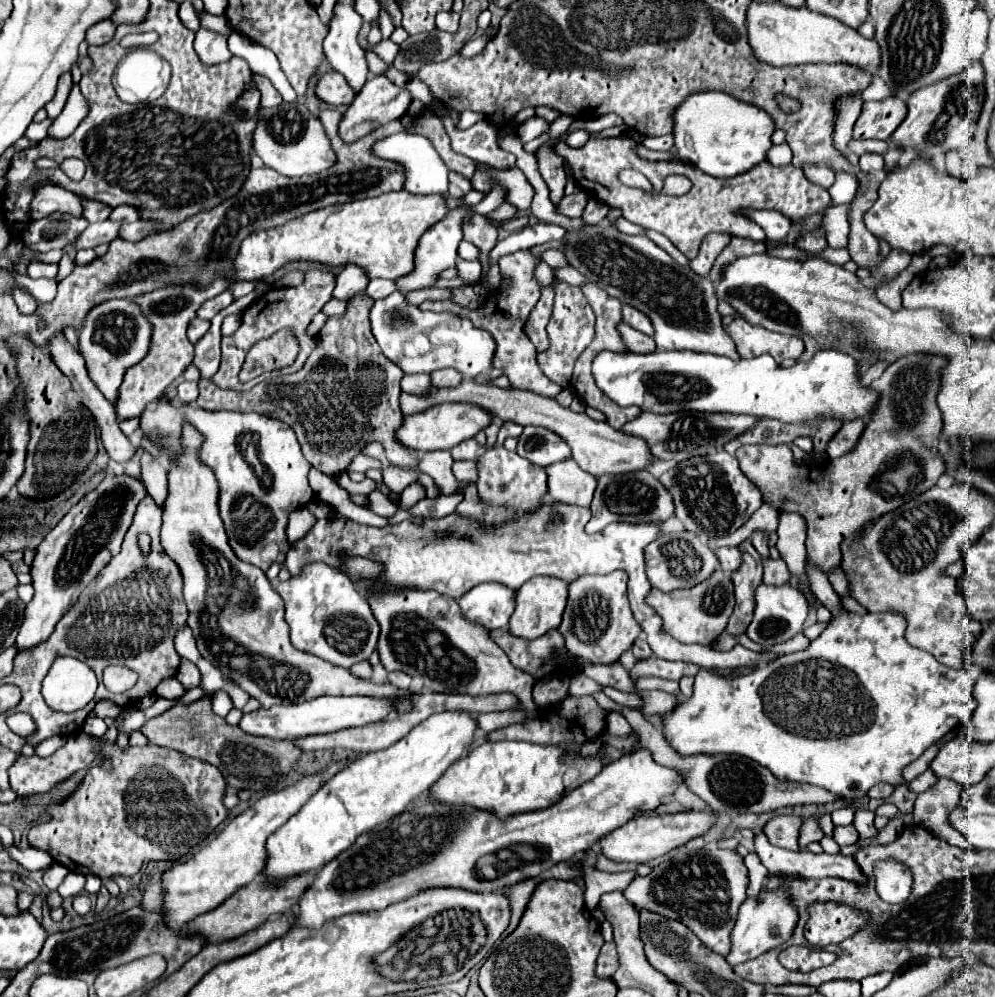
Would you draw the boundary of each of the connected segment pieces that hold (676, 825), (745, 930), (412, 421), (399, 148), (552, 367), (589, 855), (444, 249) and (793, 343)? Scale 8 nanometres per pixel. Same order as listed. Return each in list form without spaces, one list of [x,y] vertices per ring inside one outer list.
[[[689,810],[689,812],[679,812],[679,814],[663,814],[663,816],[649,816],[649,818],[637,818],[631,820],[619,830],[613,830],[611,834],[603,836],[599,840],[601,854],[607,856],[613,862],[649,862],[657,856],[667,854],[669,850],[685,844],[687,840],[701,836],[713,826],[713,812],[699,812],[699,810]]]
[[[761,888],[757,896],[747,896],[739,908],[739,916],[731,932],[731,952],[727,956],[727,962],[735,966],[785,944],[793,936],[797,920],[799,920],[799,914],[795,906],[791,906],[791,900],[779,888],[775,890]]]
[[[439,404],[431,406],[423,412],[409,414],[403,418],[399,430],[395,430],[397,442],[407,446],[407,450],[415,452],[429,452],[429,450],[451,450],[463,440],[473,438],[479,430],[483,430],[491,422],[491,416],[473,404]]]
[[[397,132],[385,140],[379,140],[373,146],[375,154],[387,160],[397,160],[403,164],[407,180],[405,180],[405,190],[413,192],[413,194],[447,194],[447,186],[449,186],[449,170],[443,164],[443,160],[437,156],[437,152],[433,150],[431,142],[423,136],[417,134],[407,134],[407,132]]]
[[[555,280],[553,286],[555,286],[555,304],[553,304],[551,322],[547,324],[549,348],[541,352],[537,360],[541,370],[549,376],[549,379],[565,388],[570,385],[575,361],[595,336],[595,314],[587,306],[581,288],[567,286],[567,282],[559,282],[559,280]]]
[[[585,850],[583,852],[583,868],[585,868],[585,884],[583,884],[583,902],[585,906],[593,912],[597,910],[599,904],[599,896],[605,892],[613,892],[613,890],[625,890],[629,886],[629,882],[633,880],[635,872],[619,872],[619,874],[611,874],[611,872],[603,872],[599,868],[595,868],[597,864],[597,850]]]
[[[451,210],[451,214],[447,214],[441,222],[437,222],[435,226],[431,226],[431,228],[423,234],[415,251],[415,270],[413,270],[411,274],[401,276],[401,278],[395,280],[395,286],[399,288],[399,292],[433,288],[435,282],[439,280],[441,272],[457,264],[457,260],[459,260],[457,246],[459,246],[459,242],[461,242],[461,238],[463,238],[463,232],[461,232],[463,216],[467,216],[467,210]]]
[[[739,316],[731,322],[731,326],[727,326],[727,330],[731,332],[737,344],[737,352],[743,358],[771,354],[781,364],[787,358],[797,360],[805,350],[801,338],[787,338],[785,334],[775,334],[763,326],[751,326],[745,318]]]

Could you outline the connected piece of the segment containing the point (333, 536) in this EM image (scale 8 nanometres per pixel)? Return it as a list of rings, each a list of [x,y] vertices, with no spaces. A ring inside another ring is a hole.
[[[311,500],[307,506],[313,510],[317,524],[287,552],[285,566],[289,574],[303,574],[303,566],[311,562],[327,562],[327,566],[331,566],[333,570],[347,574],[343,570],[343,554],[379,562],[383,564],[383,572],[379,576],[381,584],[375,586],[367,580],[353,580],[355,590],[359,590],[365,600],[369,600],[369,596],[375,592],[391,594],[407,588],[435,590],[443,596],[461,598],[473,586],[483,582],[497,582],[511,590],[517,590],[533,576],[555,576],[559,580],[571,582],[581,574],[609,574],[613,570],[625,570],[629,574],[631,610],[635,614],[635,620],[641,624],[647,644],[651,646],[655,656],[663,660],[691,662],[701,668],[757,668],[759,664],[767,664],[779,658],[775,652],[753,652],[743,648],[741,644],[735,644],[727,652],[719,652],[703,644],[687,646],[671,638],[663,630],[663,620],[659,620],[655,610],[645,604],[651,586],[647,582],[643,564],[643,550],[657,538],[659,524],[613,522],[597,534],[587,534],[585,524],[591,518],[589,508],[547,502],[547,506],[539,506],[535,514],[527,514],[527,518],[513,518],[503,526],[483,526],[473,518],[453,512],[443,518],[427,518],[423,520],[423,524],[405,520],[395,526],[371,528],[349,522],[321,500],[317,500],[317,504]]]

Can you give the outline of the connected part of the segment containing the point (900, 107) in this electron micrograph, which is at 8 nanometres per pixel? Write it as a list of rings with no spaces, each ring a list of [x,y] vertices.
[[[889,96],[879,102],[865,102],[861,116],[853,126],[853,138],[877,138],[887,140],[903,122],[907,106],[901,98]]]

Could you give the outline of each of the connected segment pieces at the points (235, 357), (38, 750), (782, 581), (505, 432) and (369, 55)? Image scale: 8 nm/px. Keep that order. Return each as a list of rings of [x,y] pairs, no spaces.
[[[309,270],[305,274],[305,284],[301,286],[289,286],[289,288],[273,288],[269,290],[267,294],[263,294],[261,298],[257,298],[241,316],[241,326],[235,334],[231,336],[223,336],[223,342],[221,342],[221,350],[223,350],[223,358],[221,358],[221,368],[217,372],[217,376],[213,376],[211,380],[219,386],[219,388],[231,388],[231,390],[244,391],[244,384],[241,384],[237,380],[237,374],[243,366],[243,360],[249,352],[249,348],[263,340],[263,338],[269,338],[271,334],[275,334],[279,328],[291,328],[297,336],[298,340],[301,340],[301,352],[299,352],[297,358],[288,366],[284,373],[293,373],[302,368],[305,364],[305,358],[311,354],[311,350],[315,348],[315,336],[309,336],[305,330],[307,326],[311,324],[313,320],[313,314],[319,312],[333,296],[331,296],[331,290],[335,288],[335,274],[331,270]]]
[[[53,736],[44,740],[35,748],[35,753],[41,757],[47,757],[53,754],[56,750],[64,746],[67,741],[65,736]]]
[[[779,558],[779,560],[763,560],[763,566],[765,566],[765,578],[763,582],[769,584],[769,586],[785,586],[791,582],[791,574],[787,570],[787,564]]]
[[[505,422],[505,424],[503,424],[503,428],[501,428],[501,432],[499,432],[499,436],[497,436],[497,442],[495,442],[491,448],[495,448],[495,446],[503,446],[505,438],[509,438],[509,436],[517,438],[517,436],[521,434],[521,430],[523,430],[523,426],[515,424],[515,422]]]
[[[365,50],[365,58],[367,58],[369,71],[374,75],[382,75],[390,67],[390,65],[386,64],[376,54],[373,54],[371,50]]]

